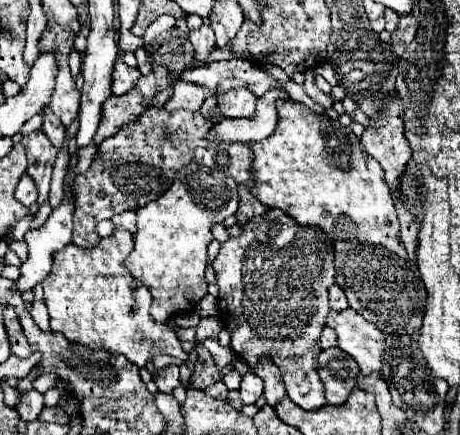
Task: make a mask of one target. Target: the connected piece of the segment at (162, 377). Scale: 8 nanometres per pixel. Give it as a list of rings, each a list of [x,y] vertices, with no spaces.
[[[169,365],[165,371],[159,371],[153,381],[157,383],[159,391],[165,393],[165,395],[171,395],[175,387],[181,385],[181,379],[179,379],[179,367],[177,365]]]

